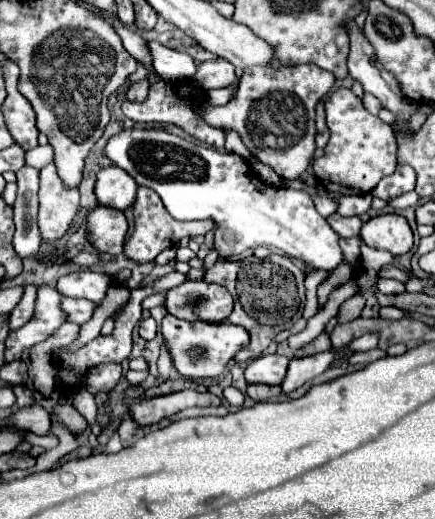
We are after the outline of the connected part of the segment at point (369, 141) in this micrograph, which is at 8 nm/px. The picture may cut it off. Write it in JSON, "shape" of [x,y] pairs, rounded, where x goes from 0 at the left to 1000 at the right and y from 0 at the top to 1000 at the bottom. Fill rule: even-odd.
{"shape":[[[779,170],[752,189],[747,200],[752,243],[761,250],[747,297],[720,308],[720,328],[729,347],[761,370],[784,374],[844,374],[857,358],[890,335],[908,331],[913,277],[908,258],[894,239],[876,235],[867,224],[834,208],[834,197],[793,170]]]}

